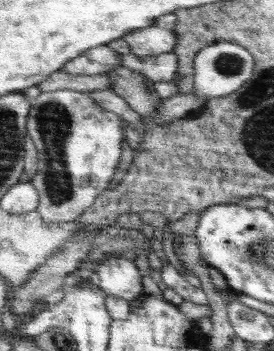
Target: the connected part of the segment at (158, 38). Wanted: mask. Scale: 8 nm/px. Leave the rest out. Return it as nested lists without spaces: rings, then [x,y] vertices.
[[[156,25],[131,31],[121,38],[129,44],[131,48],[129,53],[141,59],[171,52],[177,43],[177,34],[174,29],[159,28]]]

